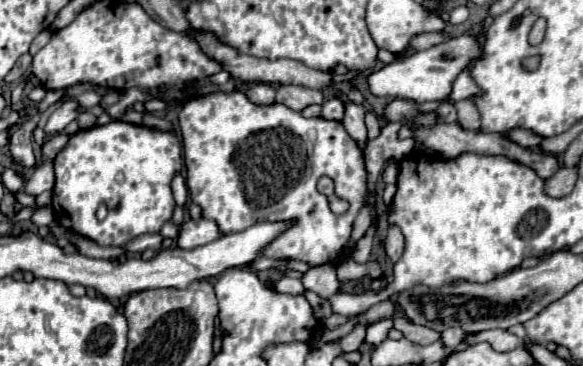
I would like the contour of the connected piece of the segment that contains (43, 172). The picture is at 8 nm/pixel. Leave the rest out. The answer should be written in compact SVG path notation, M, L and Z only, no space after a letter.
M45 160L43 164L39 164L39 166L35 168L33 176L31 176L31 178L27 180L27 184L25 184L25 192L27 192L27 194L39 196L41 192L53 188L53 178L51 178L51 172L53 172L53 170L51 170L49 164L51 164L51 162Z

